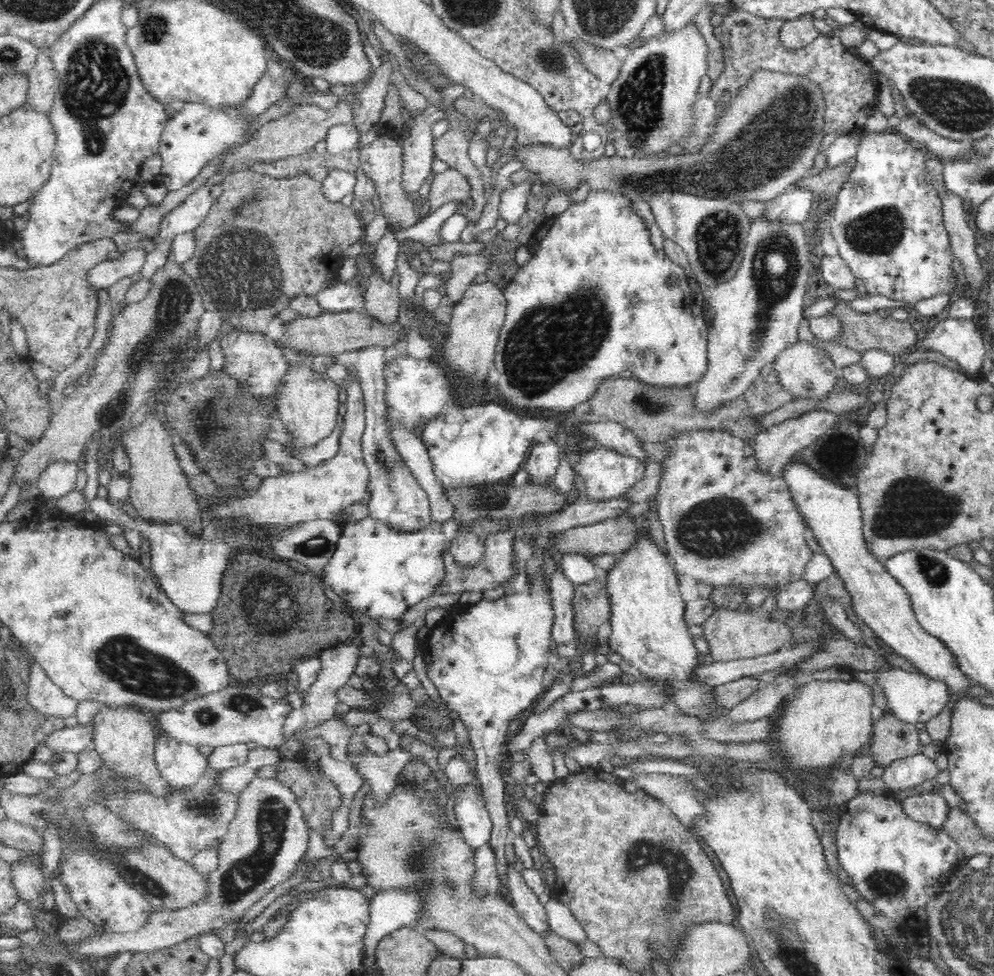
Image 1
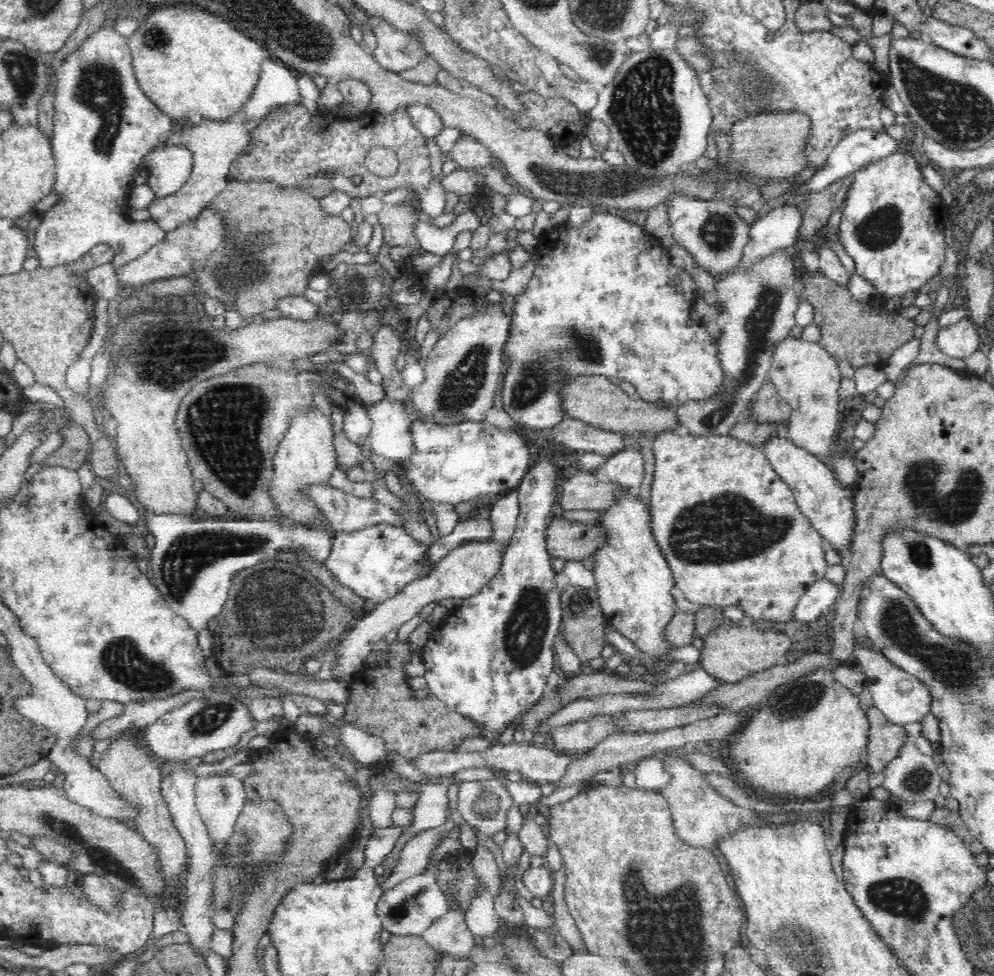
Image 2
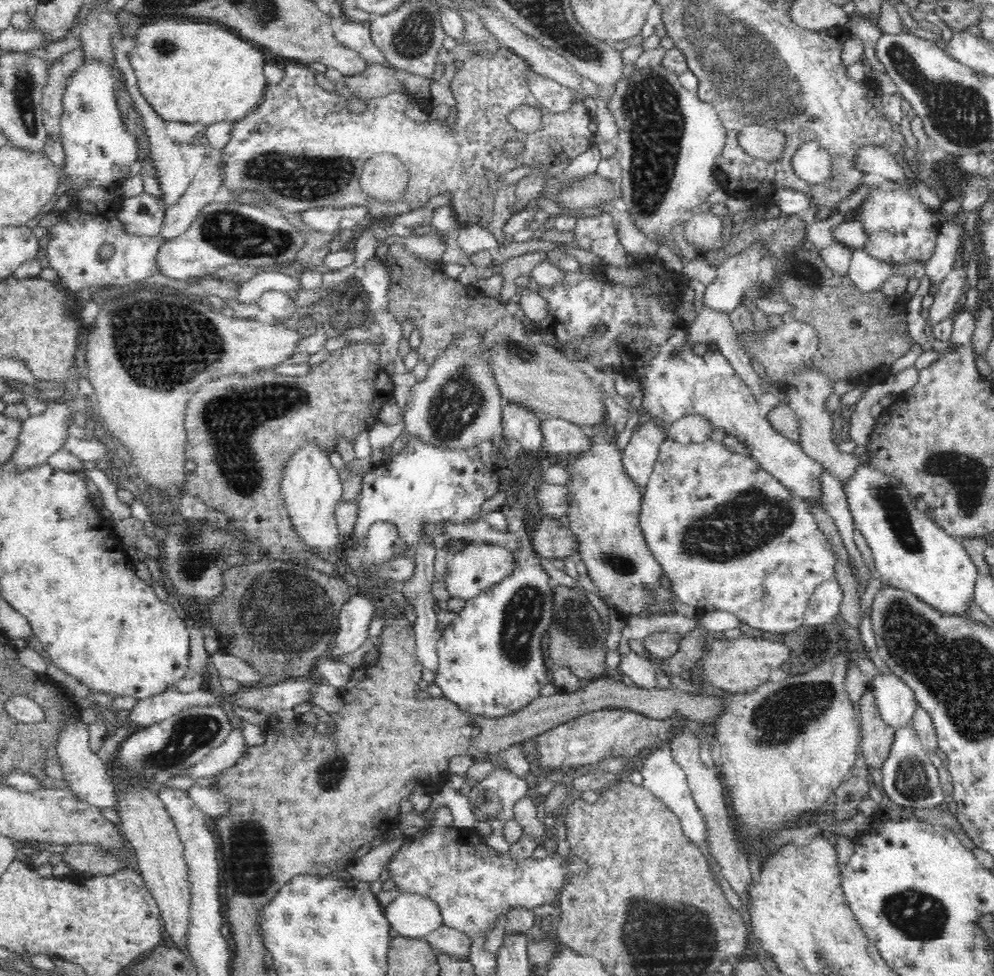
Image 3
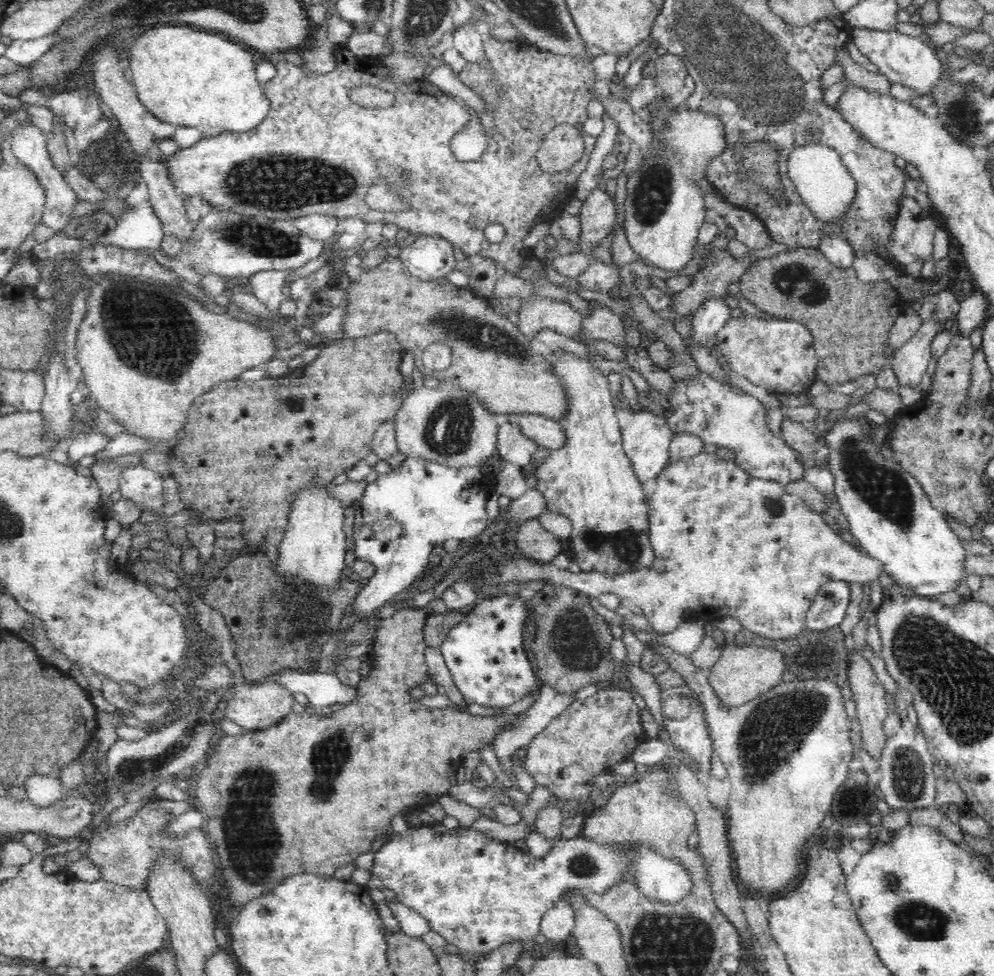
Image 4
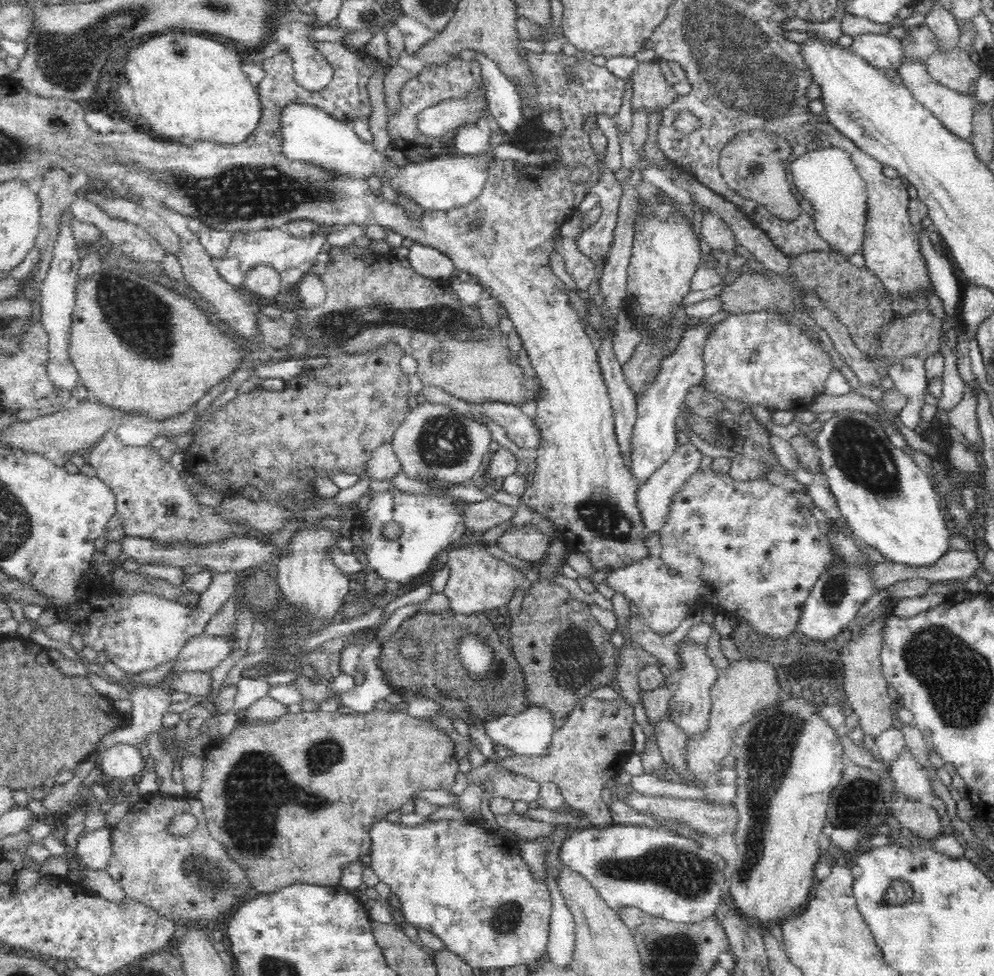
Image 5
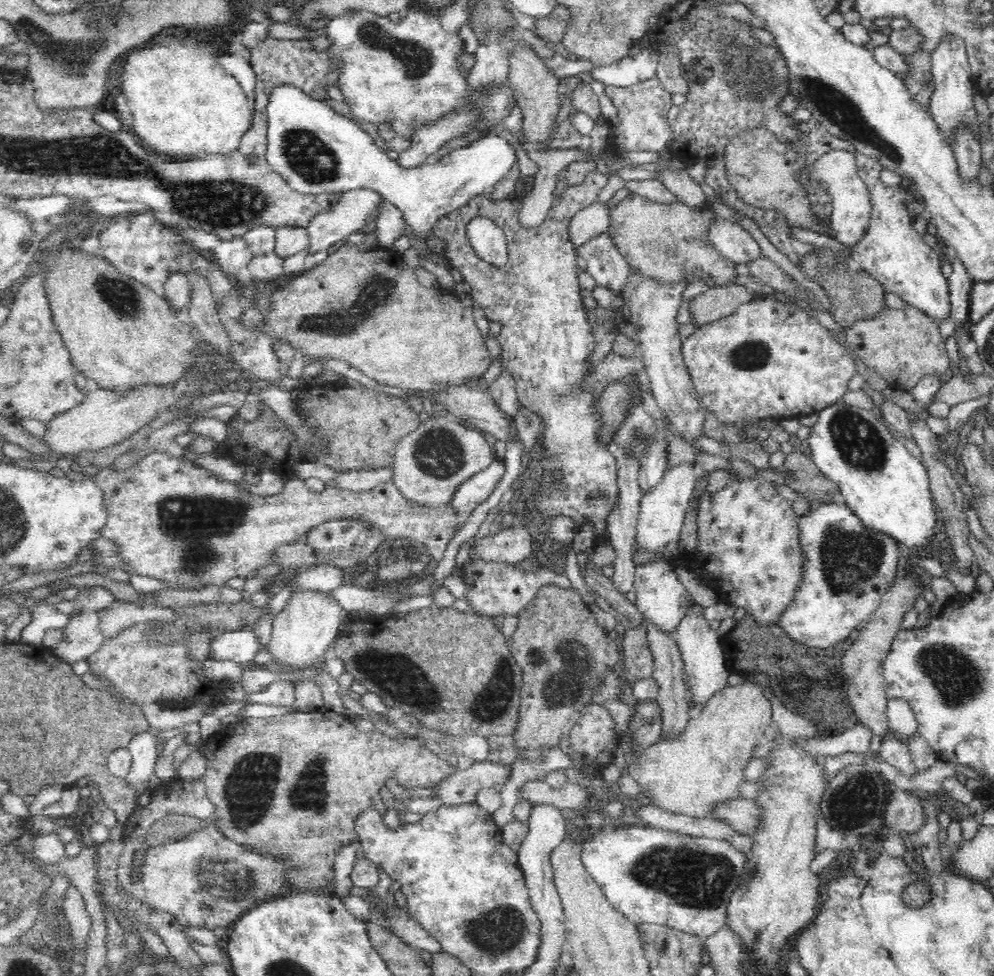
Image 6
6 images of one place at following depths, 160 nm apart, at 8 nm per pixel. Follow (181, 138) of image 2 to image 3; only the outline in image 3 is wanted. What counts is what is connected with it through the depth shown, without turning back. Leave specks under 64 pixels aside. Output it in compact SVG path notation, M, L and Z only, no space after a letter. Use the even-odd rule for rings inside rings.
M211 155L201 164L187 194L182 196L182 200L174 208L167 208L165 211L166 218L159 234L162 242L184 234L194 223L200 210L214 203L220 186L223 186L223 165Z

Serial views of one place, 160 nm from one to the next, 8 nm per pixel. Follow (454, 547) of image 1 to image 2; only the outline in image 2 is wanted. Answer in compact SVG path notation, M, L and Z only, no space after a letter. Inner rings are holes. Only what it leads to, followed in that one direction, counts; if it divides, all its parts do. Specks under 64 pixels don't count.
M492 538L469 541L451 550L430 569L426 576L406 584L396 596L377 604L374 610L364 614L351 624L350 631L346 632L341 639L344 644L338 652L340 658L338 658L338 666L334 670L334 680L342 677L342 679L346 679L346 683L350 682L356 670L364 668L364 659L372 652L373 646L382 641L389 632L398 631L416 614L428 612L430 607L444 598L465 599L478 594L480 589L494 578L494 575L499 574L502 561L502 547Z

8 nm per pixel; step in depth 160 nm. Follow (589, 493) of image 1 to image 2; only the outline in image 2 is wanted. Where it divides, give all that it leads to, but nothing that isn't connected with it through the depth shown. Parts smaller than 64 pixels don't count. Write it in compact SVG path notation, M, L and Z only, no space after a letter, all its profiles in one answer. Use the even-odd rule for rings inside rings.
M624 447L597 468L598 477L623 488L636 488L644 478L644 458L640 448Z

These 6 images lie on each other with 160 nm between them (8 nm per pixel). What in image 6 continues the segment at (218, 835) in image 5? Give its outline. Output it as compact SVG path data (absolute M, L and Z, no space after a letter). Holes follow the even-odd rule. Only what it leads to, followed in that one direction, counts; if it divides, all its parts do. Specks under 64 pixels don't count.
M325 709L314 712L294 710L268 718L244 717L239 724L229 725L202 741L199 751L206 760L206 773L202 779L207 795L216 807L213 822L238 844L258 852L268 850L287 856L293 866L287 872L289 882L293 882L292 888L318 888L328 886L334 880L334 858L338 850L356 838L356 816L370 808L370 798L380 792L380 786L384 786L387 778L392 776L410 788L431 788L454 774L454 768L423 748L416 736L398 743L380 732L359 732L351 718Z

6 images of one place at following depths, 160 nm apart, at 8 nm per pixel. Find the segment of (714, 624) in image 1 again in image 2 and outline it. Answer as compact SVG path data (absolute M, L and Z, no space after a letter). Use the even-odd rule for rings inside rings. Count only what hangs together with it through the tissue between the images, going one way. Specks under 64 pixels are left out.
M721 625L703 640L704 649L699 663L701 668L715 680L724 684L738 684L758 672L777 665L781 657L786 657L791 648L790 638L782 632L757 630L756 628L738 628L736 625Z

